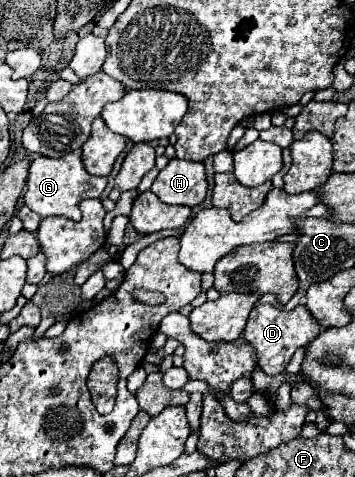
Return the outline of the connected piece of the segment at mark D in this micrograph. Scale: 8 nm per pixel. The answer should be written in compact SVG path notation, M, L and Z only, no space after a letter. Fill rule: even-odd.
M256 305L250 313L246 329L244 329L244 337L258 351L260 369L266 375L282 373L286 369L290 357L294 355L294 351L298 347L314 341L314 337L318 337L318 333L320 333L320 325L312 319L312 313L306 309L306 305L298 305L292 311L282 311L272 305Z

